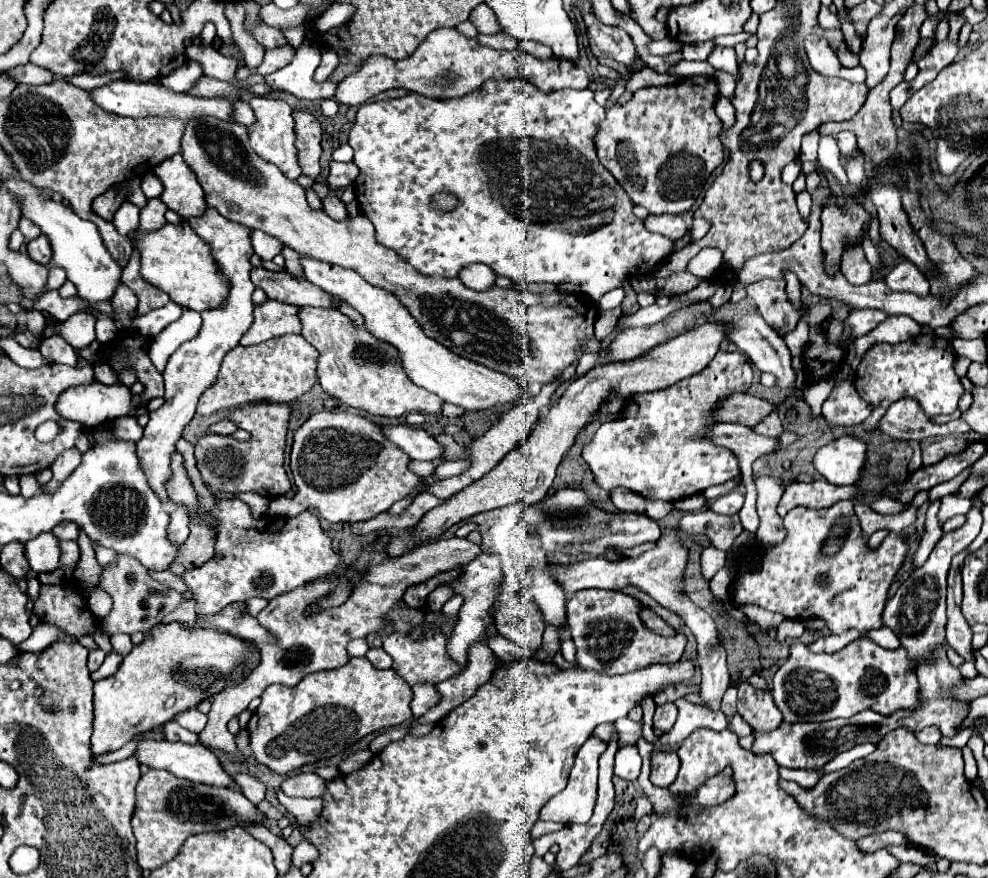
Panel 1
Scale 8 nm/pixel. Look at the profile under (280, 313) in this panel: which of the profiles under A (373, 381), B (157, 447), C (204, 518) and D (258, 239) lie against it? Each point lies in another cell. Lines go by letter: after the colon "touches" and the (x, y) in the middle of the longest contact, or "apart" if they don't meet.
A: touches (299, 319)
B: touches (249, 326)
C: apart
D: apart

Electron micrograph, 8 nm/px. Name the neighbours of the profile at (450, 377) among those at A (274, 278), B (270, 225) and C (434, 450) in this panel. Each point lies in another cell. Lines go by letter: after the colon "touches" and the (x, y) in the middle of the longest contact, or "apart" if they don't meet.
A: touches (320, 288)
B: touches (415, 318)
C: apart

